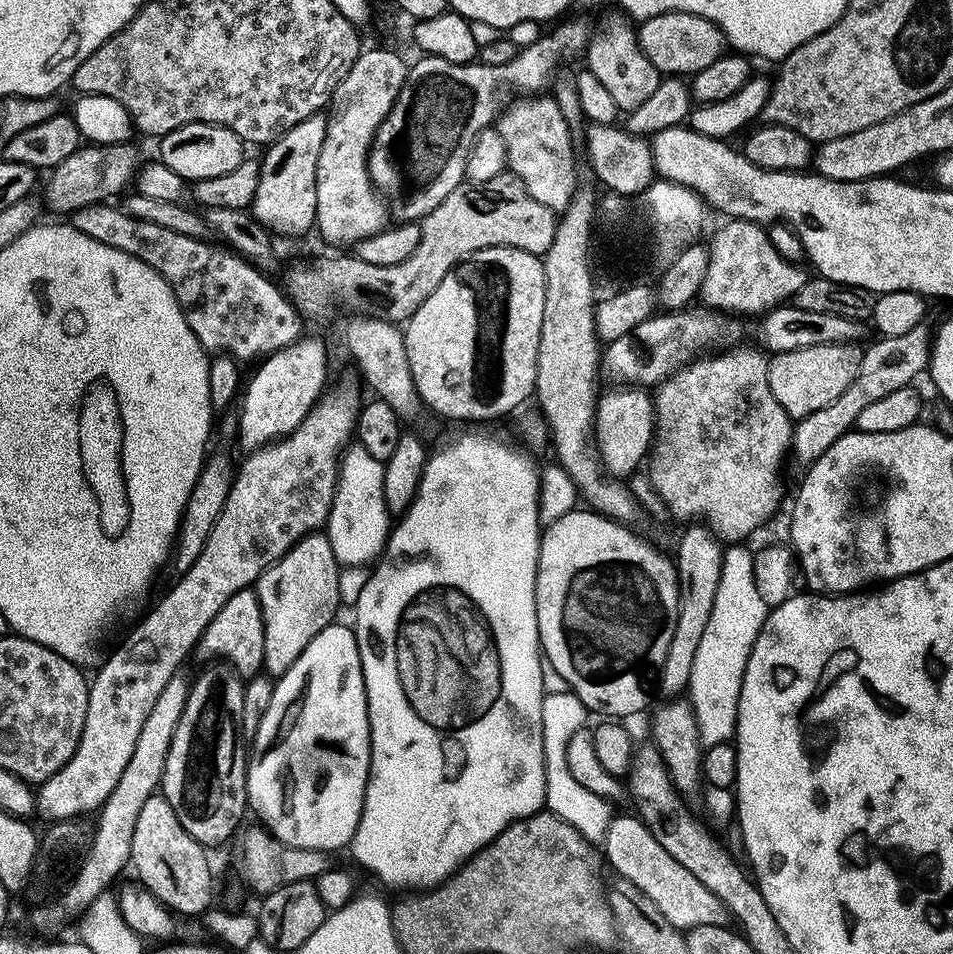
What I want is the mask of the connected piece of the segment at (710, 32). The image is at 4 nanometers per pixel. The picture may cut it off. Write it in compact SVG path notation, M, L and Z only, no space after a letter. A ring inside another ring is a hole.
M663 12L643 21L638 28L642 54L661 74L691 74L706 70L710 62L725 55L726 41L720 27L698 14ZM685 72L685 73L684 73Z

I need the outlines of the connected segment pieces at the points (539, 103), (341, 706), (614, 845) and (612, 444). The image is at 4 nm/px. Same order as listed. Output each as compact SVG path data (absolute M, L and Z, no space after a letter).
M528 94L516 99L520 100L514 101L509 108L507 105L498 122L507 148L507 169L516 173L524 186L523 191L540 205L555 212L565 211L578 190L572 175L574 152L570 126L551 95Z
M340 623L327 624L322 631L314 634L314 638L306 646L306 650L302 650L302 654L298 654L298 658L290 666L290 670L286 670L275 681L276 689L270 698L270 706L266 710L266 714L262 716L262 722L256 731L255 743L257 745L276 745L273 748L266 749L261 754L260 761L257 764L253 763L248 769L248 803L251 811L254 810L260 815L261 821L259 820L259 823L272 835L290 846L309 848L329 854L335 853L335 848L347 849L351 845L352 836L356 833L356 827L364 809L364 791L368 785L368 767L372 757L372 739L368 733L368 703L366 702L366 690L364 689L364 671L360 661L356 633L349 625L347 628L346 625Z
M613 815L608 833L604 835L602 852L607 863L608 860L612 863L613 873L617 877L628 879L642 890L676 928L687 930L707 924L727 925L730 917L724 903L694 874L690 874L686 866L674 862L674 858L670 858L670 854L666 854L662 846L658 846L658 842L652 837L643 820L632 816Z
M616 386L613 392L608 392L599 397L596 401L596 419L594 421L594 443L596 451L600 454L600 462L609 476L617 478L628 478L628 475L639 466L645 463L650 449L654 443L656 430L656 409L651 395L648 396L643 387L640 386Z

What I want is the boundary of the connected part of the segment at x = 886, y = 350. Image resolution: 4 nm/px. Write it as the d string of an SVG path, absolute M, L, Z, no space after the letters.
M923 322L904 334L893 337L881 335L868 349L865 347L861 351L858 374L854 382L850 382L850 386L846 386L846 390L842 390L842 394L834 398L834 402L830 402L830 406L822 406L822 410L814 410L814 414L801 416L795 421L791 451L794 460L796 456L798 463L811 466L819 456L826 454L826 450L830 450L830 446L834 446L834 442L838 442L838 438L856 428L858 414L862 414L866 406L878 402L878 398L886 398L886 394L894 394L894 390L909 387L915 376L920 376L923 372L925 375L930 364L934 339L927 326L928 324Z

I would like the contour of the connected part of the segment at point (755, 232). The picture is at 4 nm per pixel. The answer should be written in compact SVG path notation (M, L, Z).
M729 219L727 223L725 228L713 234L712 241L707 241L708 265L699 289L699 299L713 310L756 317L791 301L810 278L809 273L783 260L761 225L750 220Z

